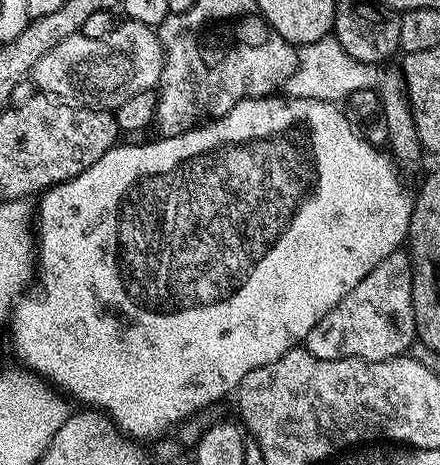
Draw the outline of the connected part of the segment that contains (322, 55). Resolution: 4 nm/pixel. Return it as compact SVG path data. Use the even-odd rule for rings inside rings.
M329 35L314 43L299 46L296 54L296 70L284 84L283 92L288 97L298 99L344 103L350 95L354 95L354 91L376 89L381 76L381 66L362 63L354 59L354 55L346 55L346 51L342 51L342 43L338 43L335 36Z

